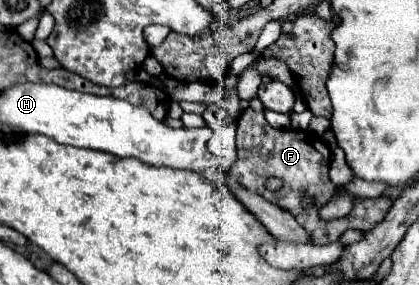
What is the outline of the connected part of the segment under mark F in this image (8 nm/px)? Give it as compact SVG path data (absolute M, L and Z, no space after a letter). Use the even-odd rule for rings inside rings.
M253 108L243 110L239 118L239 136L237 136L237 148L239 158L231 166L231 176L239 180L245 188L265 196L269 202L281 206L283 210L289 210L295 220L305 228L305 232L311 238L311 244L331 244L337 242L337 238L347 228L357 230L371 230L377 222L381 222L391 208L389 198L377 198L377 200L361 200L353 212L335 222L325 222L317 216L317 210L335 194L337 186L329 180L329 160L331 150L329 146L315 134L303 132L303 130L291 130L291 128L273 128L267 124L263 112L255 112ZM277 176L283 180L283 188L277 192L269 192L265 188L265 180Z

